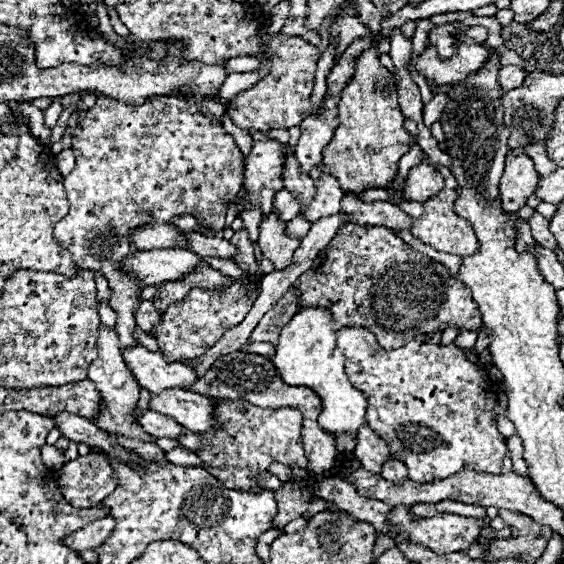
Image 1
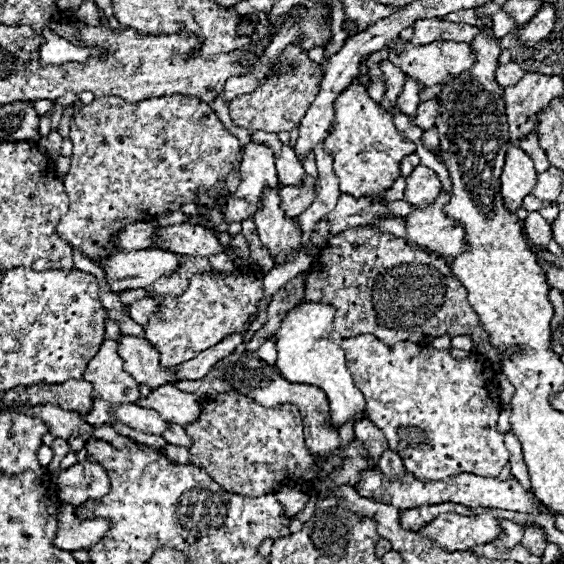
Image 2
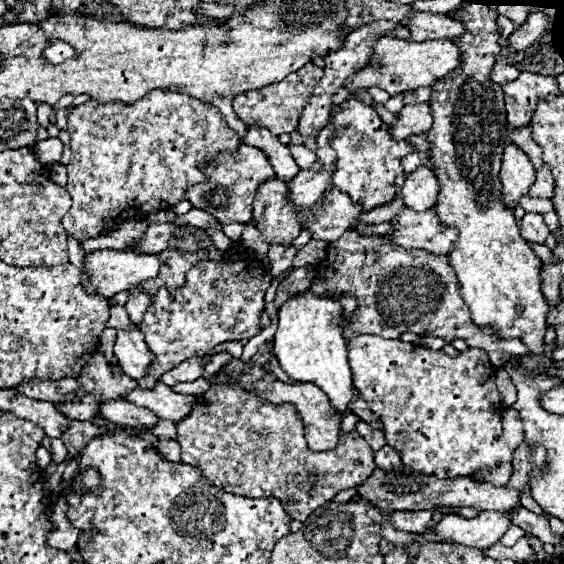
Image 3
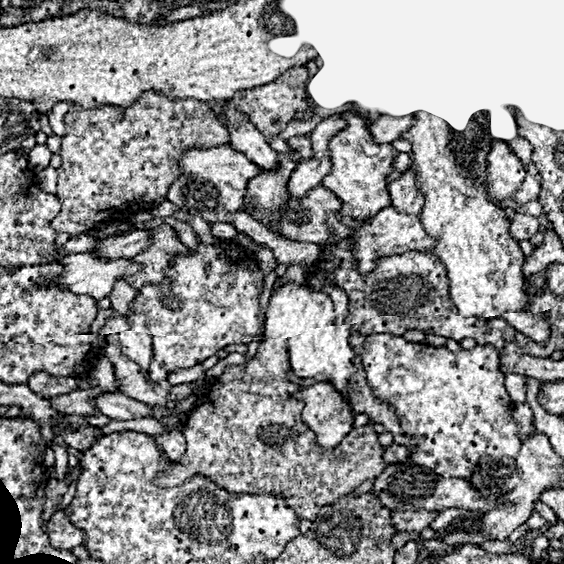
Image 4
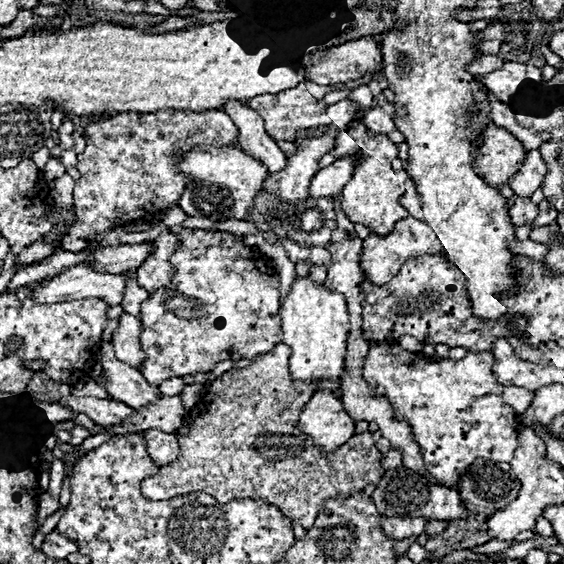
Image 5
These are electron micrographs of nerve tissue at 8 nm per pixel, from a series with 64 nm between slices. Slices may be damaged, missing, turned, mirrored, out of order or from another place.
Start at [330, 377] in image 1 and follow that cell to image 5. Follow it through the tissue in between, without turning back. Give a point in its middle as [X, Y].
[315, 322]

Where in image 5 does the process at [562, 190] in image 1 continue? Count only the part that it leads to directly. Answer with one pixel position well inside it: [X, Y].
[529, 180]

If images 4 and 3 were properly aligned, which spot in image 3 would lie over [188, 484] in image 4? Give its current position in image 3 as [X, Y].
[178, 485]

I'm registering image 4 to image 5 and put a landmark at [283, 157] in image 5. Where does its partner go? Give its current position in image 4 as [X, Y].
[265, 150]

